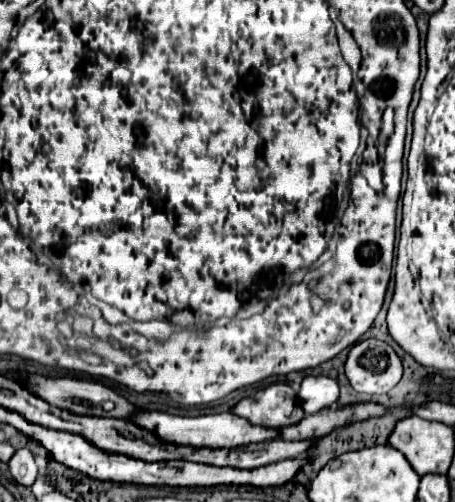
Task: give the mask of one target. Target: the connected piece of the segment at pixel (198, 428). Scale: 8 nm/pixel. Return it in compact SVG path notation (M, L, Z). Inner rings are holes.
M139 412L137 416L131 418L135 424L141 428L157 434L161 440L171 442L171 444L185 444L185 446L207 446L207 448L235 448L235 446L247 446L251 442L263 442L263 440L273 440L277 438L277 430L263 428L263 426L253 426L245 418L233 416L229 412L223 414L209 414L209 416L185 417L165 412Z

